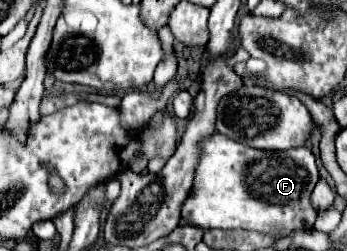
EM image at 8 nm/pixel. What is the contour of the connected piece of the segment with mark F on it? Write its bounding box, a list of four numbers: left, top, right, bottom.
[181,134,319,234]

